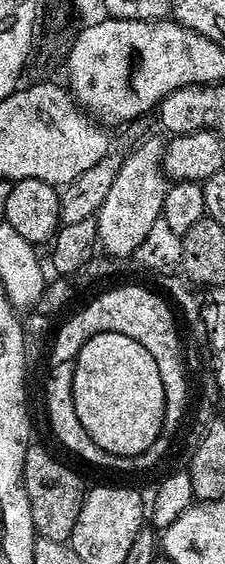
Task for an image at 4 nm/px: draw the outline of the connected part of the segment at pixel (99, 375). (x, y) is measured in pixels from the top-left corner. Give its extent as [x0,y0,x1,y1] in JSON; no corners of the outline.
[73,333,167,455]

